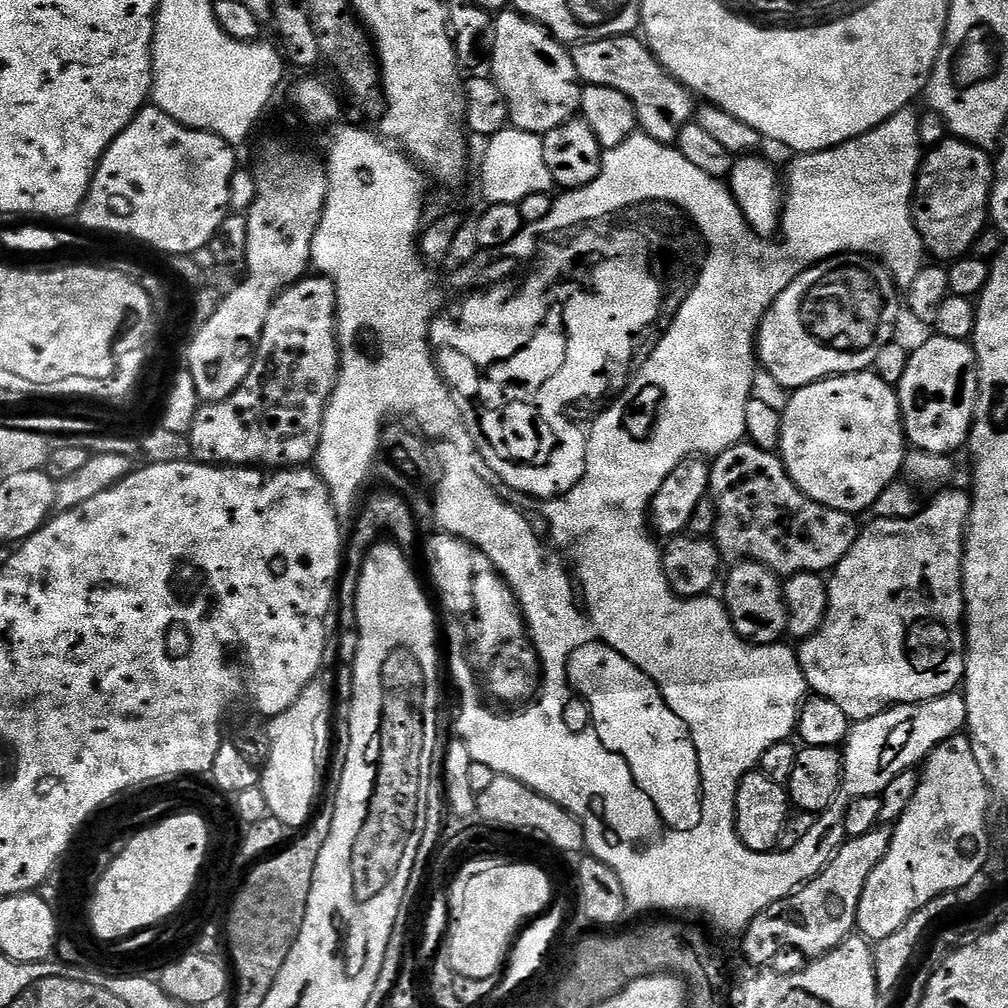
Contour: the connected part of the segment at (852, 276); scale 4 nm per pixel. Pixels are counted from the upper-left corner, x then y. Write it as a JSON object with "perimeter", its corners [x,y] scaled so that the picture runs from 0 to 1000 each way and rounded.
{"perimeter":[[[856,252],[826,254],[805,266],[784,280],[754,319],[752,330],[752,357],[766,372],[770,381],[781,387],[799,385],[823,373],[841,373],[845,369],[859,369],[868,362],[871,347],[886,340],[889,316],[895,308],[895,298],[889,295],[891,283],[885,271],[872,258]]]}

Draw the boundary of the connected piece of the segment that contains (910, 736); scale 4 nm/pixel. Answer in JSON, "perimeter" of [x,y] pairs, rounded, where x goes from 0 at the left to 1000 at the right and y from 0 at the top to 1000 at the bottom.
{"perimeter":[[[951,686],[943,687],[940,690],[935,690],[931,694],[918,694],[916,698],[890,698],[887,702],[880,702],[875,708],[871,708],[862,714],[854,714],[848,719],[847,734],[849,738],[842,737],[839,742],[837,755],[836,789],[842,795],[849,795],[857,790],[870,790],[877,787],[883,776],[890,772],[896,765],[908,763],[932,738],[937,738],[945,730],[951,730],[957,725],[960,717],[958,708],[958,696]]]}

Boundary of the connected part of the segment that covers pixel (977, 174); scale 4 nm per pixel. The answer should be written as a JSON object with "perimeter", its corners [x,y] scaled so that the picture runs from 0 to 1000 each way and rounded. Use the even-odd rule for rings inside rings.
{"perimeter":[[[938,137],[916,156],[909,172],[907,217],[917,245],[933,260],[943,260],[967,243],[982,218],[986,163],[975,146]]]}

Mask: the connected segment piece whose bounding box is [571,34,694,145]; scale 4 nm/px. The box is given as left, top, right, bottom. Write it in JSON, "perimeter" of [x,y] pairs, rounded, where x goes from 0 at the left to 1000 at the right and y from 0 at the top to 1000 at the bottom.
{"perimeter":[[[624,34],[605,40],[585,40],[566,49],[569,69],[573,69],[580,84],[605,85],[631,103],[634,126],[658,143],[670,144],[673,133],[688,115],[688,92],[651,61],[650,54],[634,35]]]}

